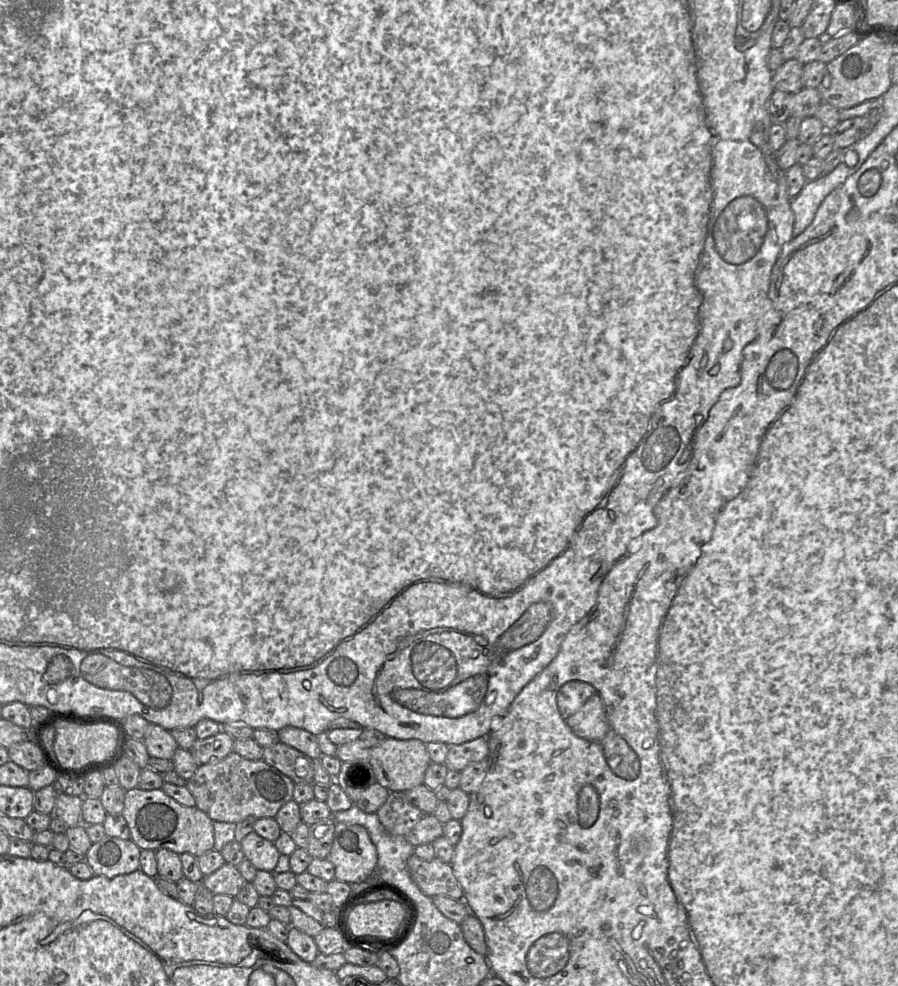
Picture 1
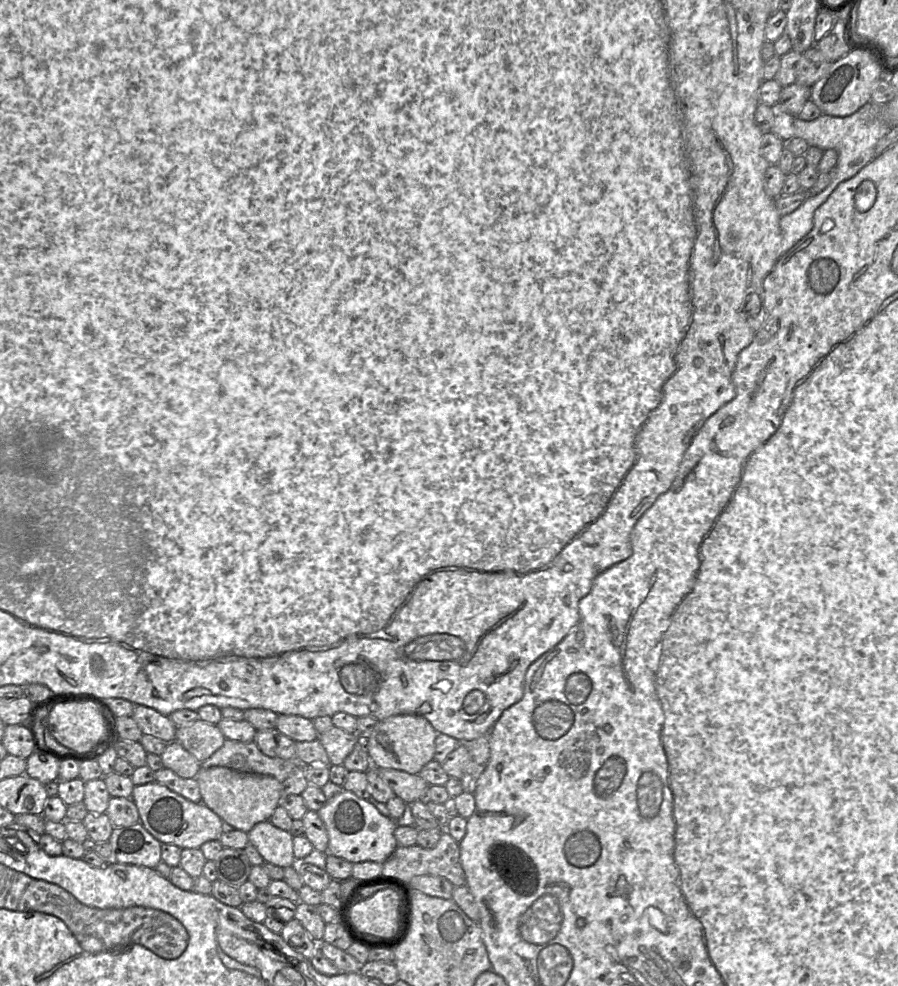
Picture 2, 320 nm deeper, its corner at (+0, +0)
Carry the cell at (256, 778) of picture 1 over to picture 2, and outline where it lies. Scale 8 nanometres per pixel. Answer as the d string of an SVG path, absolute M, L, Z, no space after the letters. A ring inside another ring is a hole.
M225 739L224 744L210 758L202 762L202 768L215 766L249 774L271 776L281 783L298 767L297 760L285 760L265 755L253 742Z

